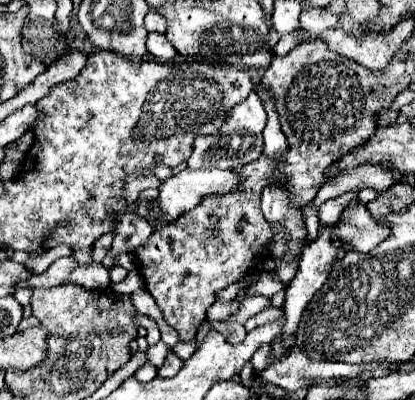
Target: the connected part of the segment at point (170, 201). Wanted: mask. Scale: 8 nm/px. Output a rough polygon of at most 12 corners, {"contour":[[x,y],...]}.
{"contour":[[183,170],[137,214],[153,226],[193,210],[205,194],[241,186],[233,170]]}

